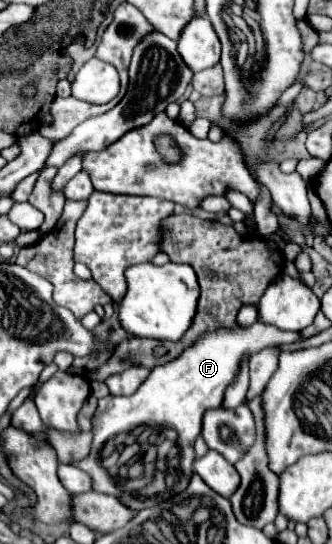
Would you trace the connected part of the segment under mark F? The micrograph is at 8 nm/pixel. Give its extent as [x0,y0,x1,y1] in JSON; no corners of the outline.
[74,321,300,511]

